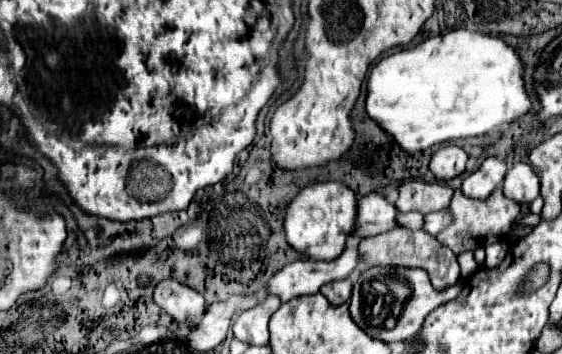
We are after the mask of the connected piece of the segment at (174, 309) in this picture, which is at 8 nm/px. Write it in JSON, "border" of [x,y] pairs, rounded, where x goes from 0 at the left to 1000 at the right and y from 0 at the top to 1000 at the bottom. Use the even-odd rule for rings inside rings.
{"border":[[[294,788],[276,811],[272,850],[315,907],[347,907],[365,884],[365,845],[340,811]]]}

